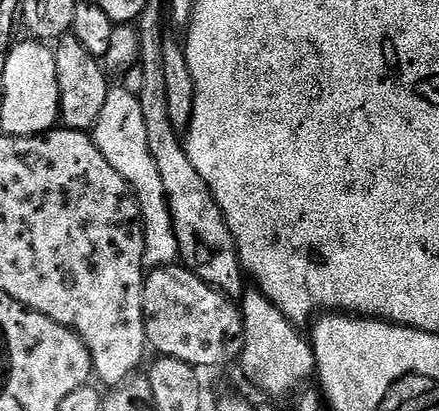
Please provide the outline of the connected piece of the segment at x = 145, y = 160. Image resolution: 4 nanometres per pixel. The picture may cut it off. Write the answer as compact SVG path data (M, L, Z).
M110 88L107 103L99 111L99 119L91 130L93 142L99 147L103 159L123 175L129 184L133 197L141 212L141 226L145 232L145 263L149 269L158 269L174 264L178 260L179 243L175 243L175 231L171 223L171 213L163 191L163 179L155 168L155 159L151 159L151 150L147 148L147 131L143 124L143 107L140 96L129 89Z

